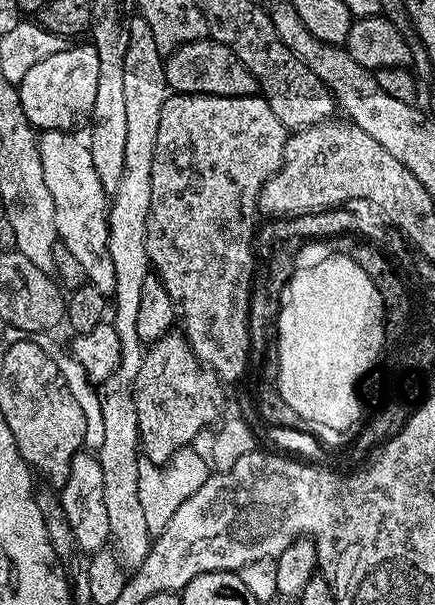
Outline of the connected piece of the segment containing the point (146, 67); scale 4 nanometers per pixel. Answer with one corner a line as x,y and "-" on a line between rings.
140,16
131,17
128,52
124,55
124,101
128,116
124,176
120,176
117,192
112,196
108,232
108,252
116,272
112,325
116,328
116,336
120,336
120,364
116,364
116,372
101,382
98,390
104,420
104,444
96,450
100,468
104,468
104,508
108,508
112,550
117,561
126,568
137,568
148,556
152,545
152,535
144,522
143,509
140,508
137,471
140,443
134,385
140,372
144,343
136,332
136,316
140,316
144,280
152,274
150,257
146,251
146,225
152,206
152,152
156,152
156,131
160,128
160,111
164,109
167,96
166,63
164,55
156,48
152,28
148,28

